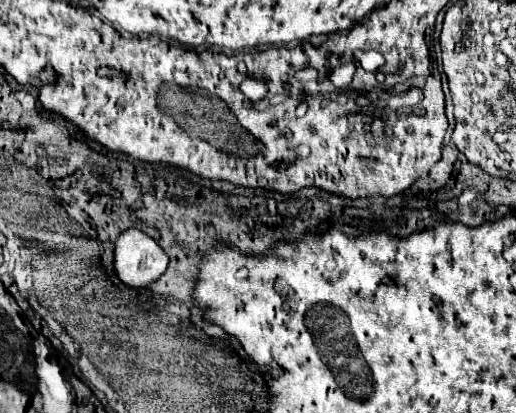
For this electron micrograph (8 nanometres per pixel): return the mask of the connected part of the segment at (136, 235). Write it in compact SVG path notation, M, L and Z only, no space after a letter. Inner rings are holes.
M125 230L115 242L115 274L129 288L143 288L167 270L165 250L141 230Z

